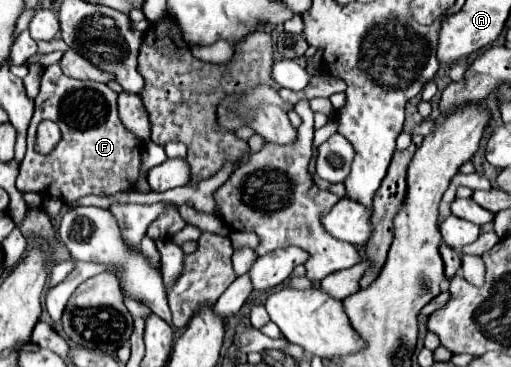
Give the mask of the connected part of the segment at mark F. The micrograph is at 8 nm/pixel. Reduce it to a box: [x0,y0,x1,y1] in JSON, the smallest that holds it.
[16,66,140,208]

